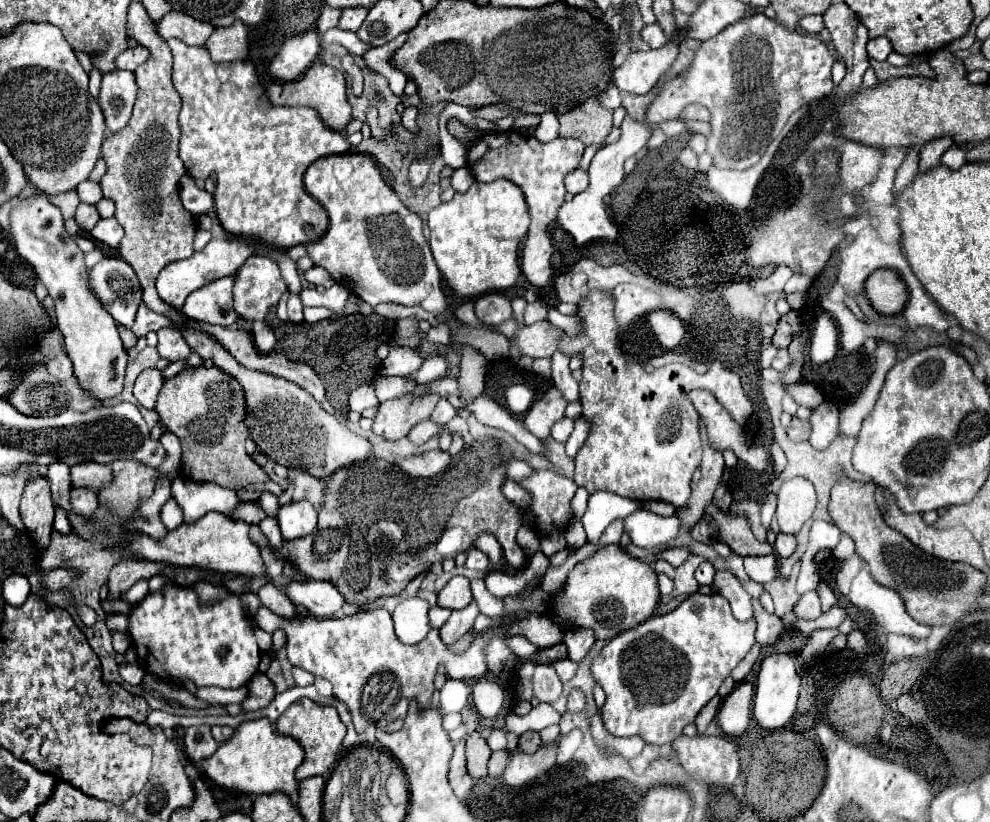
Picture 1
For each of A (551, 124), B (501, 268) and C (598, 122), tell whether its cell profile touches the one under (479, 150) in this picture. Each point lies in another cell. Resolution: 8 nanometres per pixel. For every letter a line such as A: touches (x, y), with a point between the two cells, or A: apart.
A: touches (543, 141)
B: touches (522, 193)
C: touches (575, 138)

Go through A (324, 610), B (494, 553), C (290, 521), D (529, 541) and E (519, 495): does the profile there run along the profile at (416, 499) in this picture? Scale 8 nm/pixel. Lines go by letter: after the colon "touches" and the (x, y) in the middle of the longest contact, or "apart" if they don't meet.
A: touches (332, 585)
B: touches (495, 538)
C: touches (313, 531)
D: touches (515, 538)
E: touches (508, 498)

